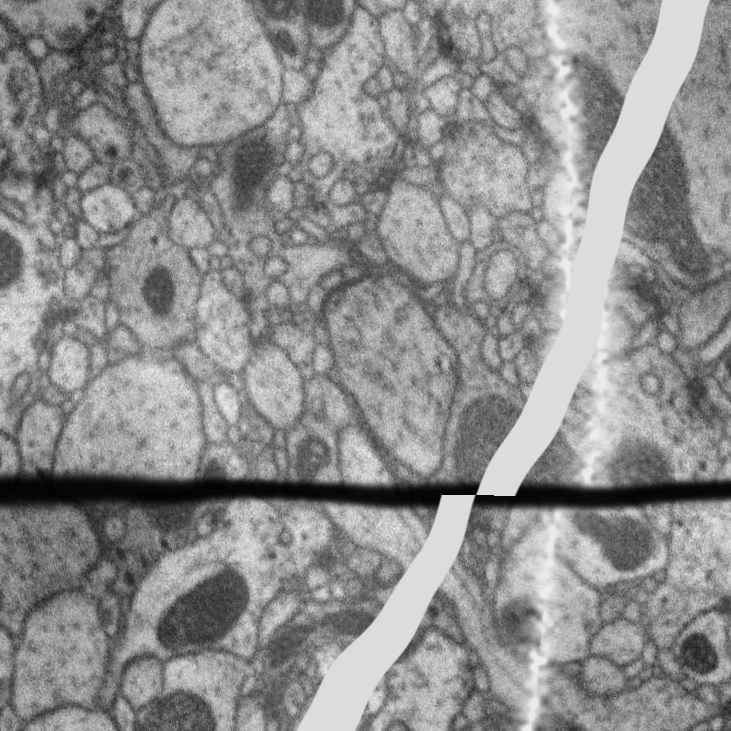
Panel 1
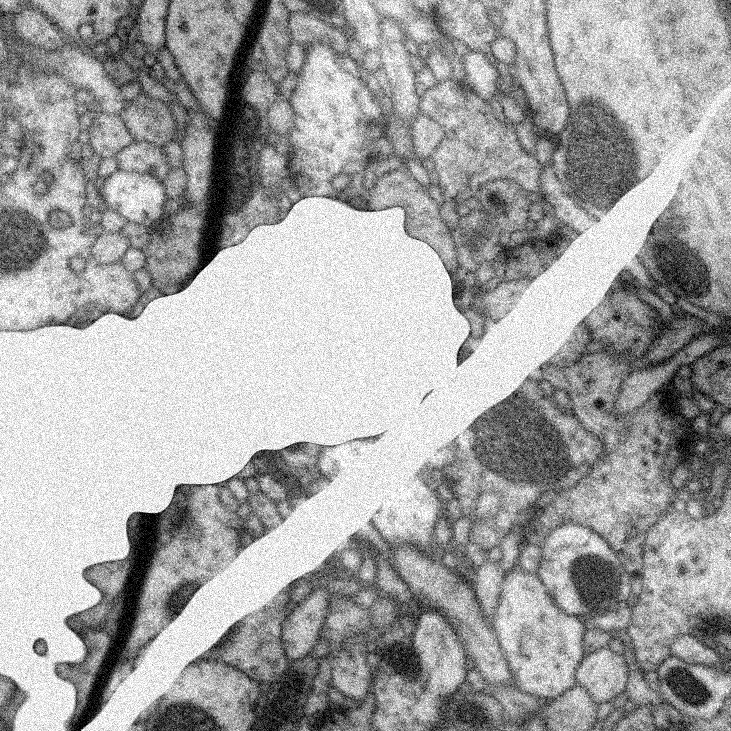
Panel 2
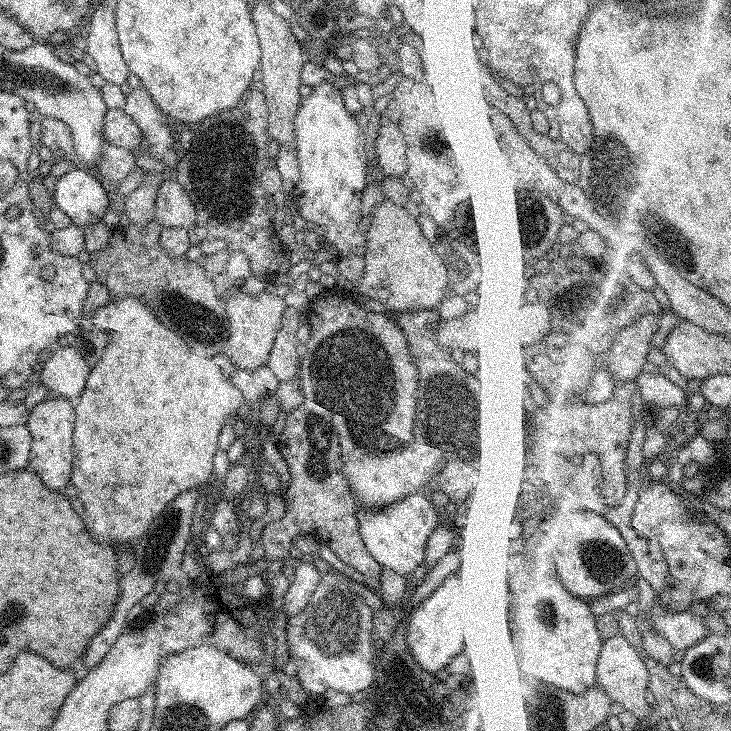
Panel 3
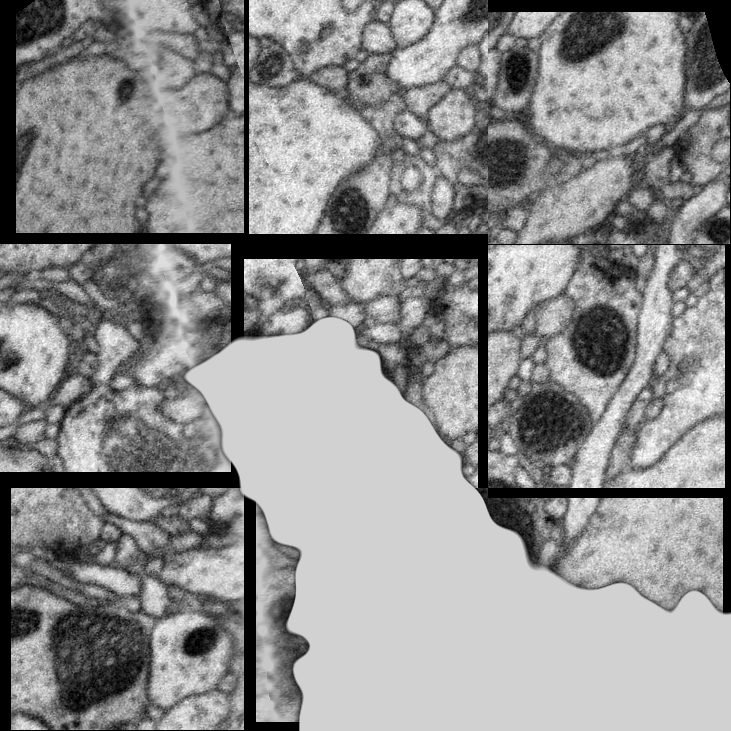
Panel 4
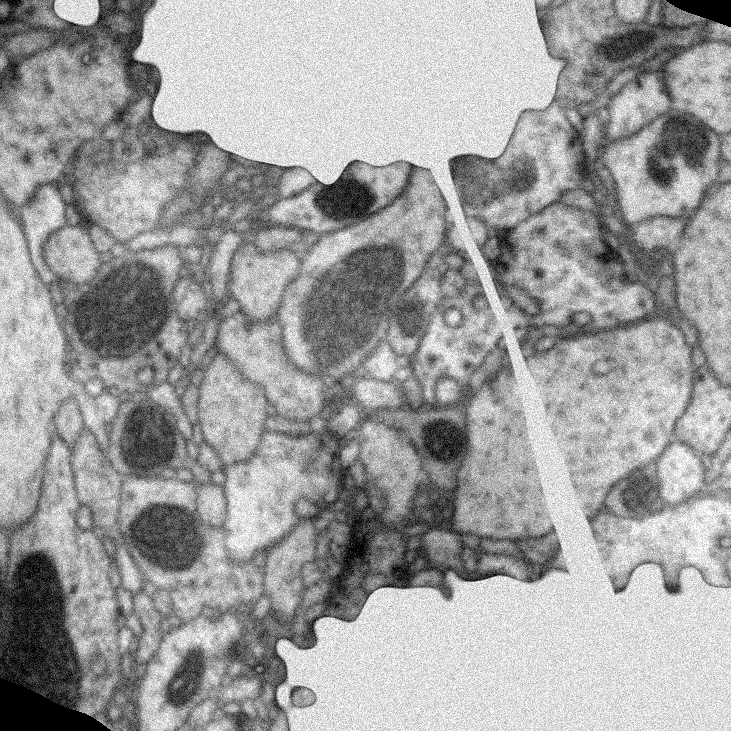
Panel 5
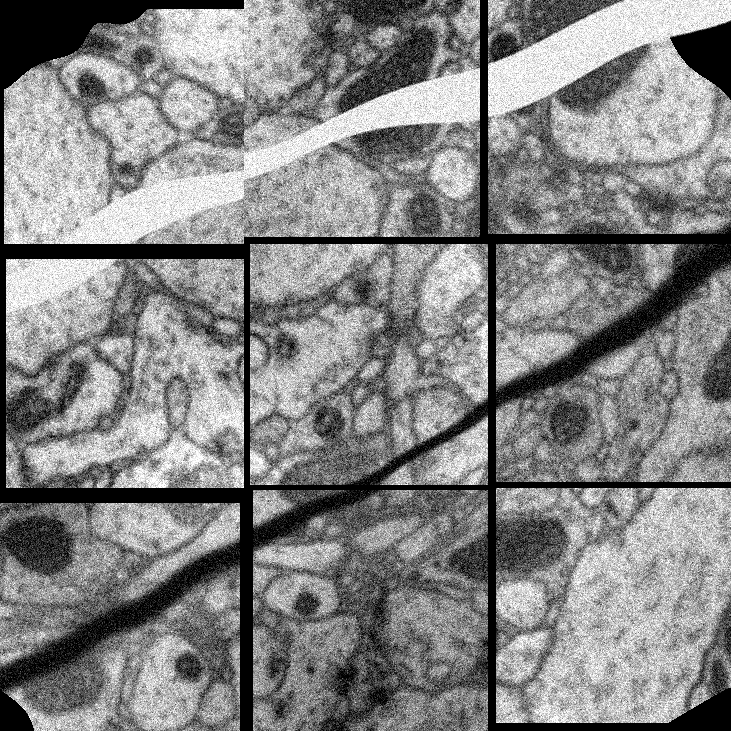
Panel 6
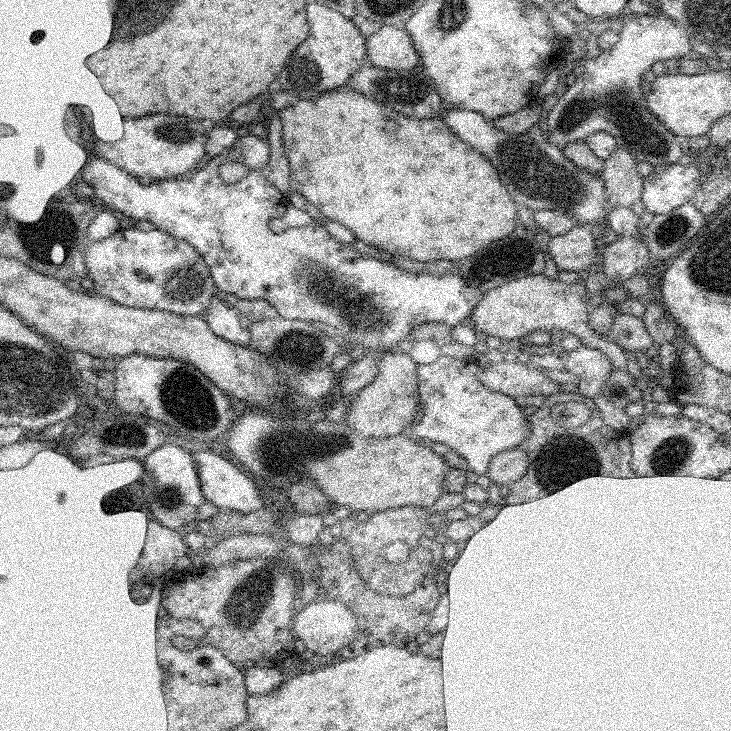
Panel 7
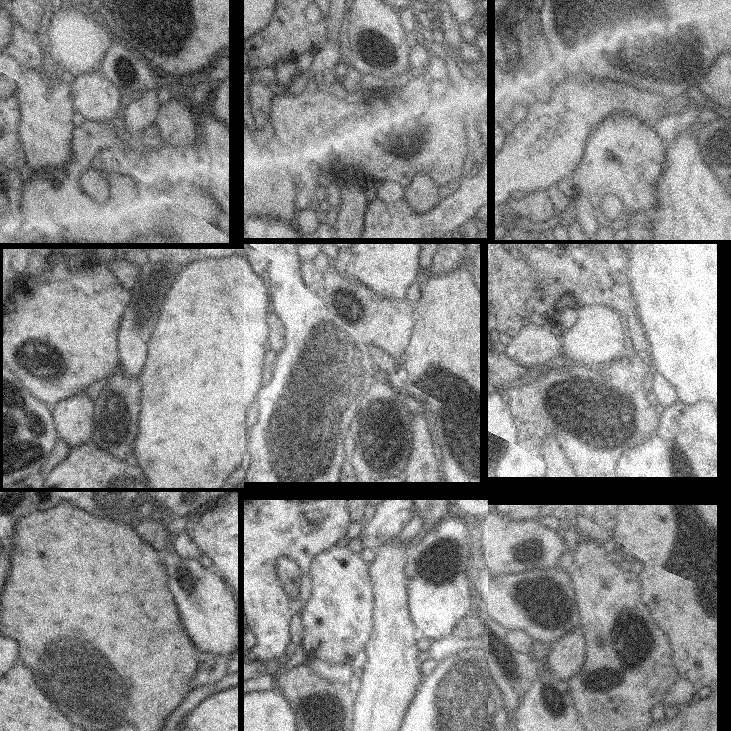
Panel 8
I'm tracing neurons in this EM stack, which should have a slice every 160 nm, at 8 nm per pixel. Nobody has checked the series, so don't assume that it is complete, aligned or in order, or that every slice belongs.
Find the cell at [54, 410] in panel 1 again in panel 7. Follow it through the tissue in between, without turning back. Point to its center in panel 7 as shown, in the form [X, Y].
[335, 49]

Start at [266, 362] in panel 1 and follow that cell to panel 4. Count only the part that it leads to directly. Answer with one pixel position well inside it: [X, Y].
[374, 274]

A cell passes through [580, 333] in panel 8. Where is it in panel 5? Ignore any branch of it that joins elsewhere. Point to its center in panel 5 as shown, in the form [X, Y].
[69, 252]

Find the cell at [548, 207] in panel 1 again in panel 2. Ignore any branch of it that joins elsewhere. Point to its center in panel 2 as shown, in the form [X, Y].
[567, 211]

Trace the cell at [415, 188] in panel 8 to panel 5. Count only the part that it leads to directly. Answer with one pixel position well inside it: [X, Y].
[209, 501]

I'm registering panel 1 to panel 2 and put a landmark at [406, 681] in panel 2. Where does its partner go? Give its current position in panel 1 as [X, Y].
[416, 677]

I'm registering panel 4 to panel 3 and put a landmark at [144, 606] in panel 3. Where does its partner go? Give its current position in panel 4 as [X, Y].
[64, 281]

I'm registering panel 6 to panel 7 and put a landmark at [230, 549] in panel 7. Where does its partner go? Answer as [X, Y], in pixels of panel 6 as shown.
[388, 594]

